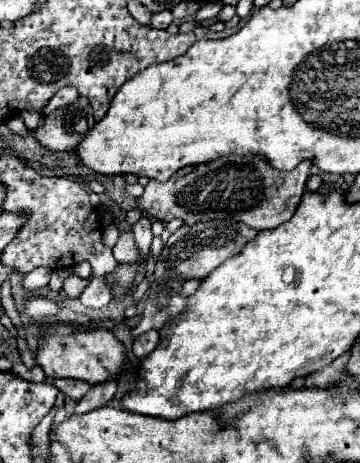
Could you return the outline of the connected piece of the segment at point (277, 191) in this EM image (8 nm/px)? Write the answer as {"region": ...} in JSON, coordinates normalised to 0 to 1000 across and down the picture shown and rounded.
{"region":[[[633,335],[594,352],[511,361],[456,395],[433,387],[411,391],[400,421],[383,430],[383,447],[450,482],[483,469],[517,486],[583,473],[650,473],[706,495],[761,495],[817,464],[850,408],[861,356],[867,352],[844,348],[811,369],[767,369],[733,343],[689,335],[678,352],[656,361],[656,335]]]}

